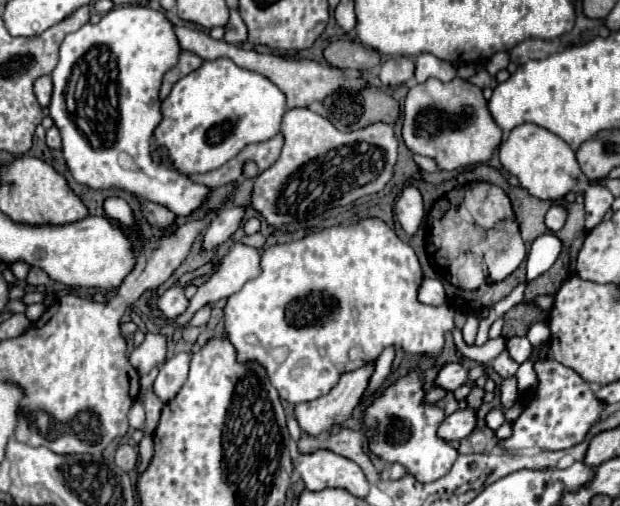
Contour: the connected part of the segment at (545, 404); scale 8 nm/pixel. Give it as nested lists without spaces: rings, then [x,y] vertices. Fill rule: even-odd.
[[[557,360],[535,362],[535,370],[539,376],[539,386],[527,394],[527,408],[525,412],[513,422],[513,436],[509,440],[501,440],[505,450],[523,450],[523,448],[549,448],[549,450],[565,450],[579,444],[593,422],[599,420],[601,406],[595,400],[593,388],[577,376],[575,370],[559,364]]]

